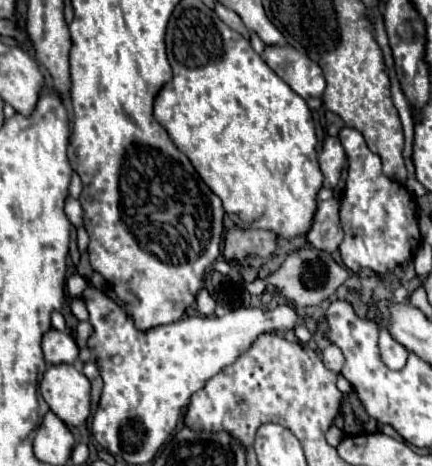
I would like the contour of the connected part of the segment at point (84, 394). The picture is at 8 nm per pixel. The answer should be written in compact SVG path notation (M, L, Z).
M52 365L40 381L50 411L68 427L82 425L90 415L90 381L72 365Z

